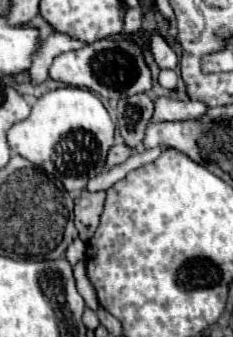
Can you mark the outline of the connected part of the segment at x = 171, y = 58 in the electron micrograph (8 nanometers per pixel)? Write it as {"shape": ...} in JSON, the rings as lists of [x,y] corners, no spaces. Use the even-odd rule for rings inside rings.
{"shape":[[[152,36],[152,44],[150,44],[150,46],[152,46],[154,60],[156,60],[156,64],[158,64],[162,70],[164,70],[164,68],[176,68],[178,58],[176,58],[172,46],[170,46],[164,38]]]}

